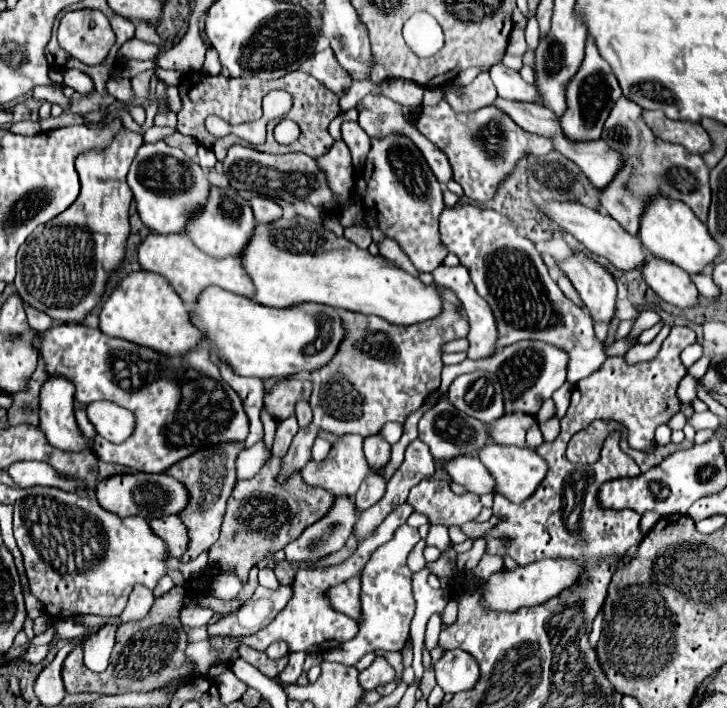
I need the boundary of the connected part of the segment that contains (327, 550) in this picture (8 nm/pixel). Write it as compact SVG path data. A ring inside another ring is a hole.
M336 495L332 509L304 533L284 547L286 559L292 563L316 563L318 559L332 555L344 547L352 535L352 527L358 519L354 499L348 495Z

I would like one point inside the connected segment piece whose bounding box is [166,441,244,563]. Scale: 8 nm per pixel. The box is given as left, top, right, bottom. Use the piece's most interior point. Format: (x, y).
(208, 474)

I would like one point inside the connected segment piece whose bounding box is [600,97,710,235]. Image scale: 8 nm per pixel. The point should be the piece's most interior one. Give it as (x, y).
(666, 169)

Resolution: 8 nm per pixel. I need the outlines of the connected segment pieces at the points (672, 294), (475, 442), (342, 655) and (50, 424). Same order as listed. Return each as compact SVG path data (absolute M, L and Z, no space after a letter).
M648 257L642 263L640 271L646 285L656 291L664 301L682 309L696 305L698 291L690 281L690 275L684 273L684 269L660 257Z
M440 399L432 409L428 409L420 423L418 423L418 439L424 441L430 447L430 453L434 461L446 461L456 455L474 455L486 441L488 441L488 431L482 421L476 421L474 417L468 417L466 413L460 413L454 405L450 405L448 399Z
M400 525L394 533L394 537L380 545L370 561L366 563L362 571L362 591L360 591L360 607L362 607L362 621L358 635L336 647L326 651L322 657L326 661L356 665L356 659L366 655L368 651L402 651L404 637L410 633L410 621L414 615L414 597L412 597L412 571L406 567L406 557L412 551L412 547L420 541L418 529Z
M52 375L40 389L40 429L44 431L46 439L62 451L80 451L92 449L92 439L86 439L74 419L74 385L66 377Z

